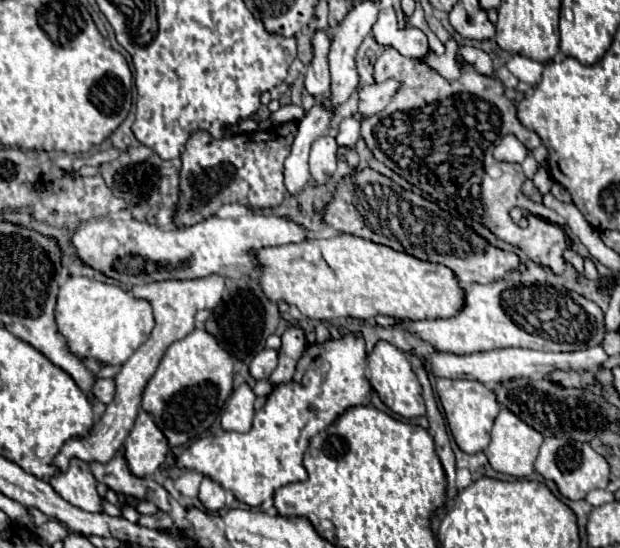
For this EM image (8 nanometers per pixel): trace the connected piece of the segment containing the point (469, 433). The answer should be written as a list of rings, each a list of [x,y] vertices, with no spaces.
[[[440,377],[436,383],[436,393],[444,407],[444,415],[448,419],[450,431],[458,447],[466,453],[480,453],[490,443],[490,429],[500,411],[500,403],[496,395],[484,387],[480,381],[466,381],[466,379],[444,379]]]

